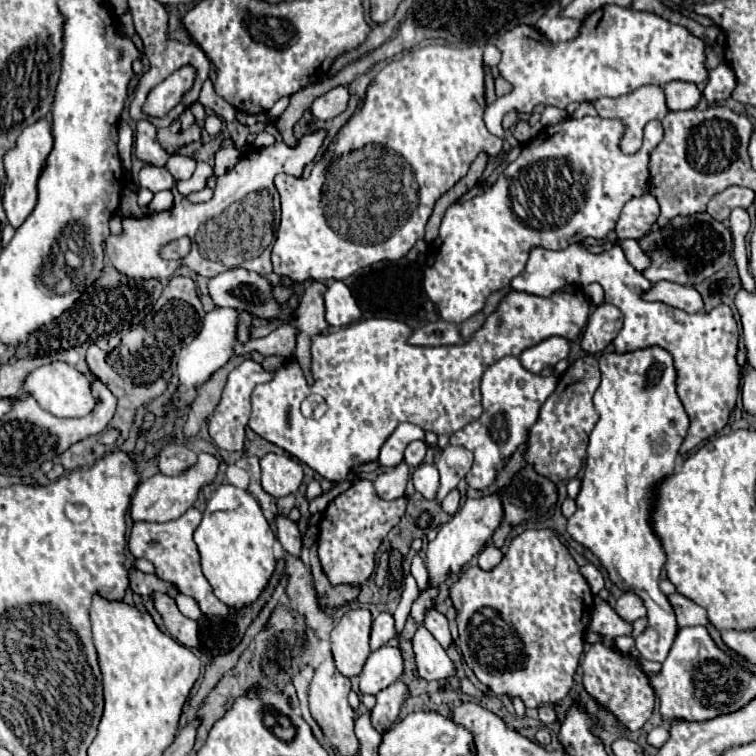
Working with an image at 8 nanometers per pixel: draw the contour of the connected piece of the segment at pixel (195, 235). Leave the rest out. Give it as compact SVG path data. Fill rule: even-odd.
M315 129L299 139L299 147L295 149L287 147L283 141L277 141L269 147L243 155L231 171L217 177L213 197L205 203L191 203L183 197L171 211L161 211L141 219L125 217L123 235L111 235L105 241L105 255L109 263L131 279L167 279L181 265L187 265L191 271L203 277L215 277L233 267L243 267L259 275L271 273L271 247L277 239L281 219L281 203L273 179L279 173L301 177L305 165L315 159L323 139L325 131ZM179 237L191 239L191 253L179 261L161 259L159 249Z

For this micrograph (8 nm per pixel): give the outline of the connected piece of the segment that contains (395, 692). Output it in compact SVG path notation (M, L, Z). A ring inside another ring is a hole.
M401 681L377 693L377 703L371 709L371 723L379 733L385 733L391 729L391 725L399 717L401 703L405 697L407 697L407 685Z

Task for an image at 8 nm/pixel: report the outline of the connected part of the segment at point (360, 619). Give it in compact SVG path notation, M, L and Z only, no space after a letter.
M367 609L347 611L339 625L331 631L331 651L337 671L345 677L355 677L361 673L371 649L371 613Z

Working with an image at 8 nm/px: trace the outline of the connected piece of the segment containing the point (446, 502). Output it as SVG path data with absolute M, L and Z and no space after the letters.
M457 489L449 491L449 495L447 495L447 497L443 499L443 503L441 503L443 511L445 511L445 513L449 513L449 515L453 515L453 513L459 509L459 499L461 499L461 495L459 495L459 491L457 491Z

